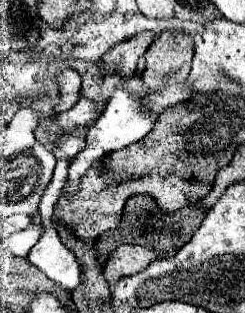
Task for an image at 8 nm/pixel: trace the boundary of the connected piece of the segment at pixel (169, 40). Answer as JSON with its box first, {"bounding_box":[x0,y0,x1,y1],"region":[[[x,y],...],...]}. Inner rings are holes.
{"bounding_box":[143,33,193,95],"region":[[[161,33],[145,53],[145,69],[143,79],[149,85],[149,95],[159,91],[163,85],[163,77],[171,71],[187,77],[189,63],[193,59],[193,41],[185,37],[185,33]]]}

